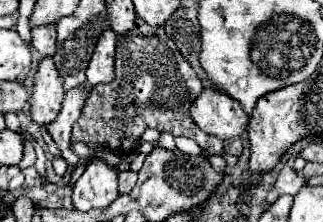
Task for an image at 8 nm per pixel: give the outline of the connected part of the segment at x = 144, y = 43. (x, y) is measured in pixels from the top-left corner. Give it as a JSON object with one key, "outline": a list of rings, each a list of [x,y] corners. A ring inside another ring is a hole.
{"outline":[[[137,17],[135,27],[117,37],[115,55],[115,79],[105,85],[91,89],[81,119],[71,131],[71,149],[75,141],[91,141],[107,145],[121,155],[127,155],[139,143],[141,133],[147,127],[157,131],[169,131],[173,135],[183,135],[203,149],[207,155],[221,155],[223,141],[219,137],[209,137],[201,133],[189,115],[189,105],[203,91],[203,83],[191,69],[187,59],[179,53],[175,43],[165,35],[163,27],[149,27]],[[141,67],[145,69],[141,69]]]}

